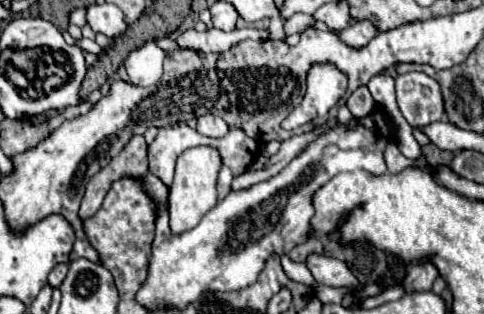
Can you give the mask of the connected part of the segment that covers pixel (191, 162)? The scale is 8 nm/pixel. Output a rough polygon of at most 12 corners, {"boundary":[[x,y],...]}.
{"boundary":[[207,145],[179,155],[169,187],[173,235],[217,205],[221,153]]}

